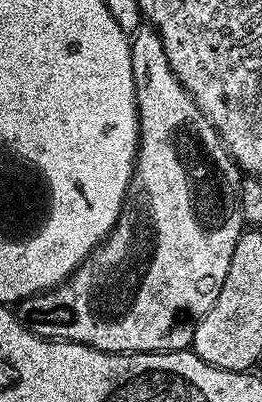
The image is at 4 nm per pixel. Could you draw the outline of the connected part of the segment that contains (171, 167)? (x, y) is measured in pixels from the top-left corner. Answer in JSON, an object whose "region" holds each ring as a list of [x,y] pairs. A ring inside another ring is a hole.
{"region":[[[139,26],[133,32],[130,41],[132,53],[132,81],[136,81],[136,105],[138,106],[138,156],[134,162],[134,172],[126,190],[126,200],[122,203],[122,212],[116,225],[106,240],[100,244],[87,259],[79,265],[59,287],[50,291],[41,291],[17,304],[16,314],[21,323],[46,339],[66,339],[69,343],[83,343],[101,351],[119,353],[141,353],[144,351],[184,351],[193,344],[194,330],[199,321],[216,305],[216,297],[220,297],[220,289],[224,286],[224,277],[228,277],[228,264],[232,262],[232,249],[236,249],[236,241],[242,236],[244,224],[240,209],[240,189],[243,172],[240,170],[230,151],[222,143],[218,131],[204,117],[204,113],[192,101],[192,97],[180,85],[176,73],[172,73],[172,65],[168,65],[168,57],[164,53],[162,38],[155,27]]]}

